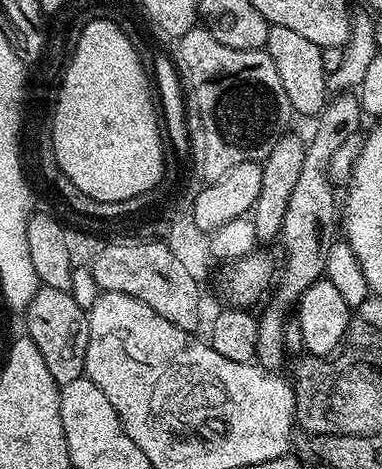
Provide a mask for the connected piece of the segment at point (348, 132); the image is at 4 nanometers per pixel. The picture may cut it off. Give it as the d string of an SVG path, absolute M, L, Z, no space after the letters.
M339 93L328 102L318 116L319 128L315 136L307 143L305 165L301 165L301 177L297 177L297 185L293 185L293 193L289 193L289 205L285 209L285 221L281 232L281 244L287 250L287 260L283 263L283 276L278 276L279 288L275 291L275 300L258 316L256 351L254 358L258 366L268 369L279 369L285 360L282 334L289 312L299 298L321 278L327 270L329 249L337 235L337 199L335 203L335 187L330 169L333 157L345 141L358 136L359 126L365 122L363 106L359 104L359 96L355 93Z

